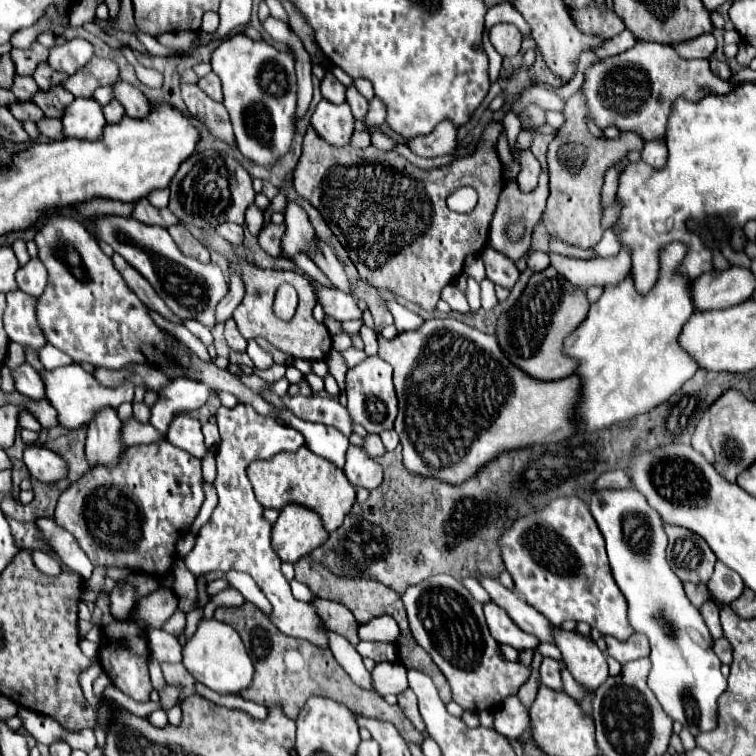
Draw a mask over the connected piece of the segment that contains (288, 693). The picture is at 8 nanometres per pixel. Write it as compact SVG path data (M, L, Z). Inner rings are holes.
M244 603L240 607L218 607L214 611L214 617L218 621L224 621L228 625L232 625L244 645L248 655L252 657L254 663L254 681L250 685L250 689L246 689L246 693L242 693L244 699L256 701L260 705L272 707L272 705L282 705L284 713L290 719L296 719L302 705L312 697L312 695L320 695L320 697L330 697L342 705L346 705L350 711L360 713L364 717L372 717L372 719L380 719L380 721L390 721L400 735L408 741L408 743L416 743L422 745L424 735L420 731L424 731L424 721L418 713L418 705L416 705L416 695L412 689L406 689L404 693L398 695L398 705L400 709L406 713L402 713L398 709L398 705L388 705L380 695L370 693L358 685L354 685L354 681L350 681L348 673L340 667L340 671L328 671L328 651L322 651L314 645L310 645L304 639L294 639L294 637L286 637L284 633L280 633L272 621L252 603ZM406 717L412 721L406 721Z

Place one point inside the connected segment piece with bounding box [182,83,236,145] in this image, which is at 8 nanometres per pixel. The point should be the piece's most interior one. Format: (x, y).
(200, 106)

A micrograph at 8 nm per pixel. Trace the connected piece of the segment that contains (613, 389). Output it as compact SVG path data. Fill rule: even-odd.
M670 243L660 249L660 275L648 293L638 293L628 273L618 285L608 285L602 297L592 303L584 323L566 339L564 353L578 359L576 373L582 377L582 405L578 409L580 431L604 429L614 421L626 421L634 415L646 413L666 401L698 371L698 363L680 347L678 335L690 315L696 311L692 299L692 279L680 271L680 265L688 253L684 243Z

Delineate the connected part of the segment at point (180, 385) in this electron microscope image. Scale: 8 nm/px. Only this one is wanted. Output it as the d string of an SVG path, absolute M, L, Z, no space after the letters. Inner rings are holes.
M172 379L166 387L162 387L162 391L158 391L158 401L150 407L150 425L154 425L160 433L166 433L170 421L178 413L190 413L202 407L212 393L218 393L224 407L238 405L238 399L232 397L232 393L216 391L190 379Z

